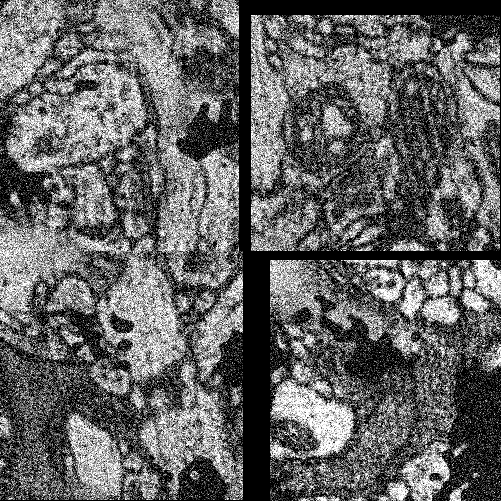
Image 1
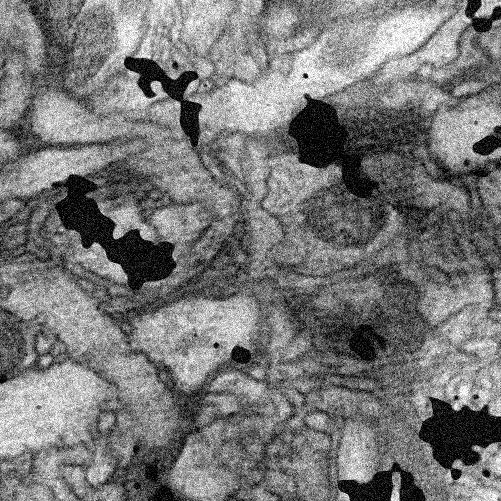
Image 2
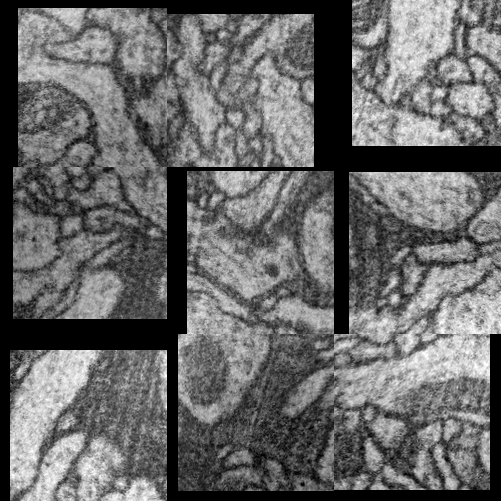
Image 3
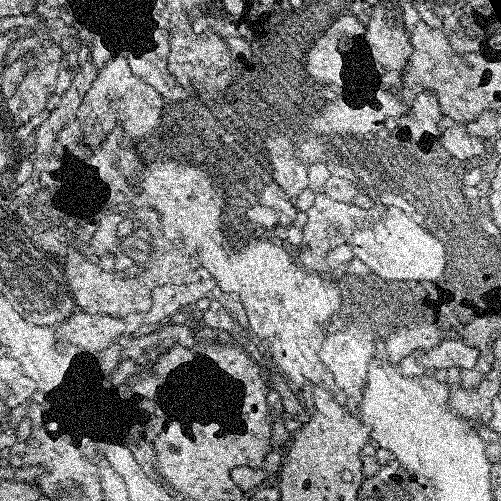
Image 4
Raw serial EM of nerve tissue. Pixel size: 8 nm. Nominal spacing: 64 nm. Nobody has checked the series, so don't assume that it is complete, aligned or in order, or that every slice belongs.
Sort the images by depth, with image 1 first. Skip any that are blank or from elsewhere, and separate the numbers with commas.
1, 4, 2, 3

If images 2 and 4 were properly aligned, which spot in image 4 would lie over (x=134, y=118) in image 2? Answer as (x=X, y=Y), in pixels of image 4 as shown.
(x=92, y=458)

